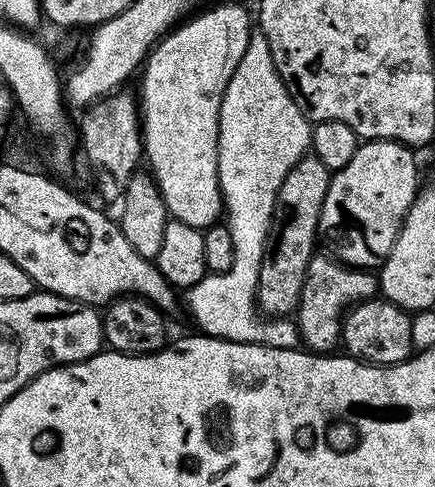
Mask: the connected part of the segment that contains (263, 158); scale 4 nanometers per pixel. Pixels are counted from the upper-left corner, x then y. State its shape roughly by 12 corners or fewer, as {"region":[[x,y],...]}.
{"region":[[257,27],[225,87],[233,267],[186,290],[200,334],[286,349],[255,300],[285,175],[311,147]]}

